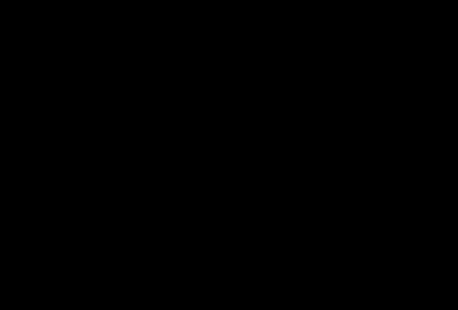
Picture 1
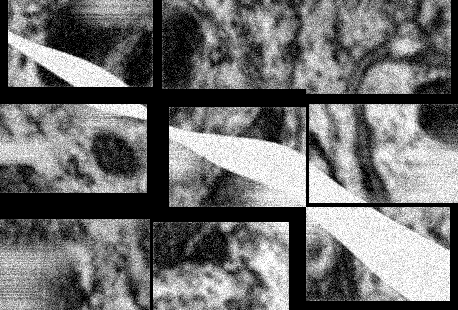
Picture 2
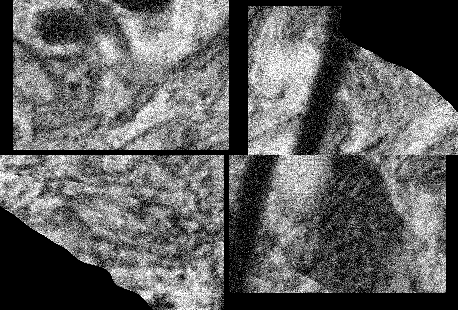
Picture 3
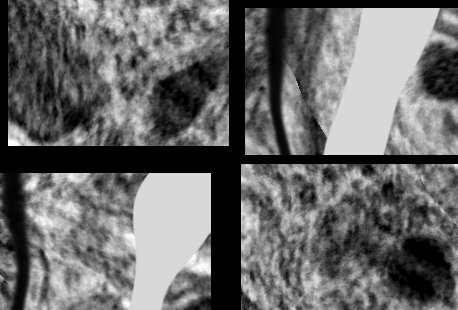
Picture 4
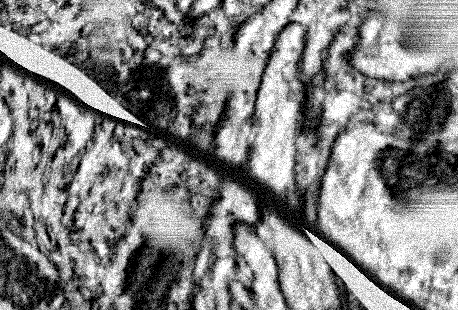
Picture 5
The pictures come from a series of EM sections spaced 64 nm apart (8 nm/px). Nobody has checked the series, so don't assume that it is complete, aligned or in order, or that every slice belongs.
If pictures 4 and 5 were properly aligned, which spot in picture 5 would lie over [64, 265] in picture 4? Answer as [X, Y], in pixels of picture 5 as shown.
[322, 88]

